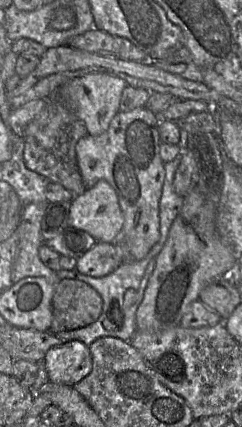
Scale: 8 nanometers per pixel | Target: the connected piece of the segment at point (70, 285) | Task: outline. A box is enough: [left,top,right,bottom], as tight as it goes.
[51,279,102,333]

